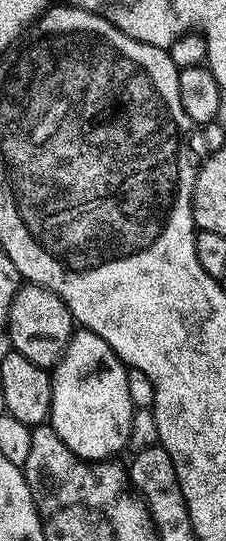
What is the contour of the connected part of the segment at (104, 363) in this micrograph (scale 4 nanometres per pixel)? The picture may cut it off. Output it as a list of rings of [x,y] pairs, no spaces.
[[[81,327],[71,333],[66,350],[53,366],[48,421],[64,444],[84,461],[103,461],[127,448],[132,406],[126,371],[127,366],[100,335]]]

